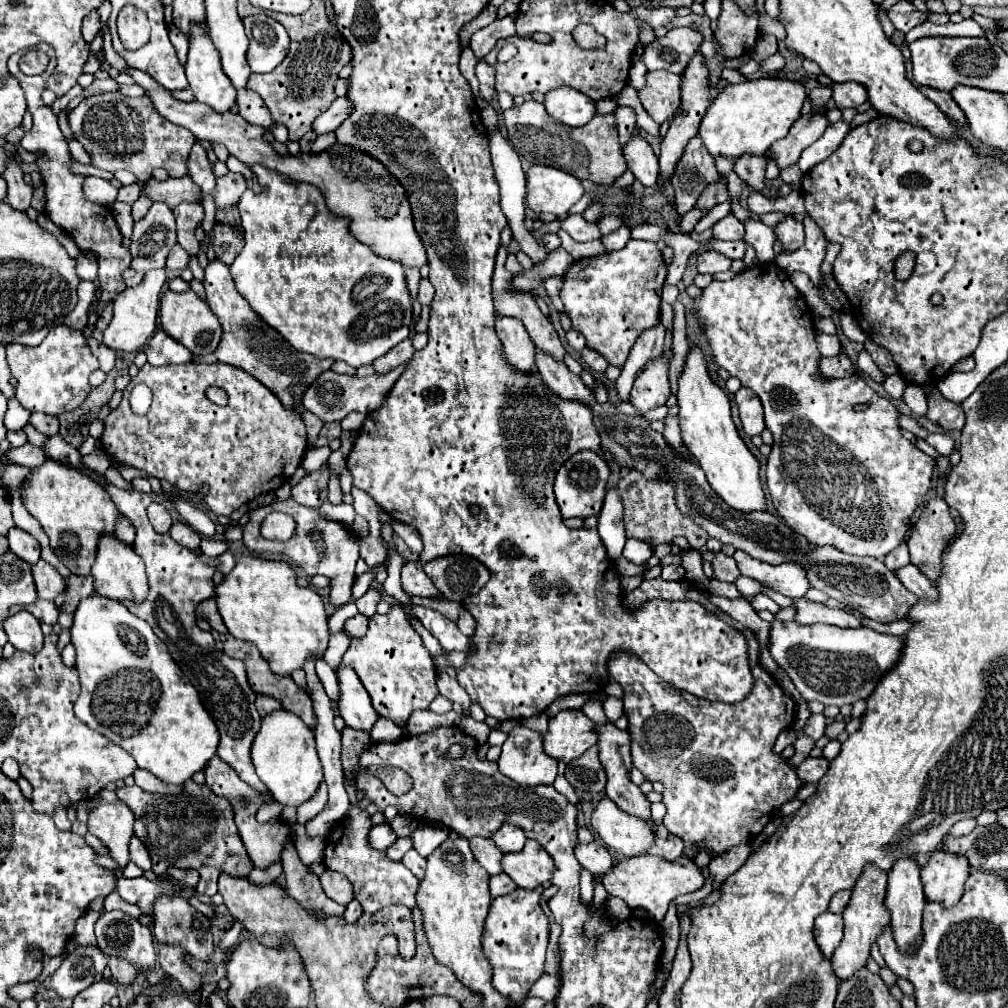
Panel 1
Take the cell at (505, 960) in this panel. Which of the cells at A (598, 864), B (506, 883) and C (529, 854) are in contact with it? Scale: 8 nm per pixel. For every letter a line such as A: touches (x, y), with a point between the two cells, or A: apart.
A: apart
B: touches (504, 894)
C: touches (529, 888)

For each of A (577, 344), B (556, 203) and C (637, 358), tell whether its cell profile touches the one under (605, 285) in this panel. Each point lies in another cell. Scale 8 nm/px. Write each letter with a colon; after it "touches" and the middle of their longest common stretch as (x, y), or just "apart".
A: touches (581, 333)
B: apart
C: touches (637, 338)

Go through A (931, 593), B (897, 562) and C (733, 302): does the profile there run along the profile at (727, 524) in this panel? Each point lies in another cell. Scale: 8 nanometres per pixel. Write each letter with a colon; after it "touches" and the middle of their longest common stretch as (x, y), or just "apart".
A: touches (906, 587)
B: touches (887, 567)
C: touches (825, 544)

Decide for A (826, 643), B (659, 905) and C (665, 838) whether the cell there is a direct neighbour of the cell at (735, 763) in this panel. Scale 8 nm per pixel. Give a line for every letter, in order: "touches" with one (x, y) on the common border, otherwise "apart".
A: touches (793, 714)
B: touches (688, 857)
C: touches (674, 835)

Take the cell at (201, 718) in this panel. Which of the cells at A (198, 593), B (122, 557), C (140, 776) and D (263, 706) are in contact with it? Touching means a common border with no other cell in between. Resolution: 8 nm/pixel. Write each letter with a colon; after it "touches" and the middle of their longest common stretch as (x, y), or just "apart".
A: touches (180, 668)
B: touches (106, 597)
C: touches (159, 778)
D: apart

